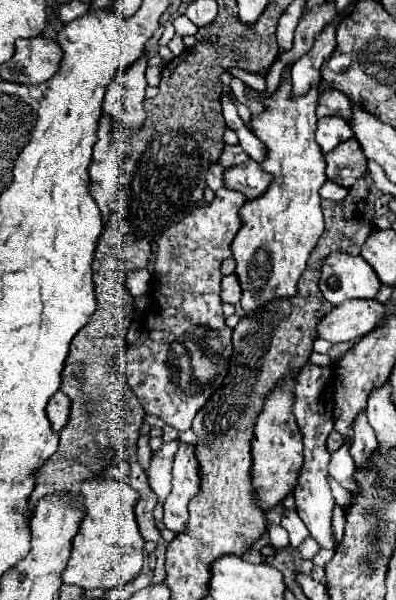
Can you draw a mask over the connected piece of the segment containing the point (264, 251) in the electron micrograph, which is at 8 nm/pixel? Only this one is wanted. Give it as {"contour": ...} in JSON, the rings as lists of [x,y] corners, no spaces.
{"contour":[[[287,72],[283,78],[277,92],[263,100],[265,112],[251,120],[253,132],[269,150],[261,166],[275,176],[275,182],[259,198],[245,202],[239,212],[243,226],[231,244],[233,258],[237,260],[235,274],[243,288],[241,308],[245,314],[255,314],[265,302],[273,302],[275,298],[293,298],[297,294],[299,276],[323,234],[319,188],[327,180],[327,162],[321,146],[315,142],[319,90],[311,88],[305,96],[291,98],[291,80],[287,80]]]}

